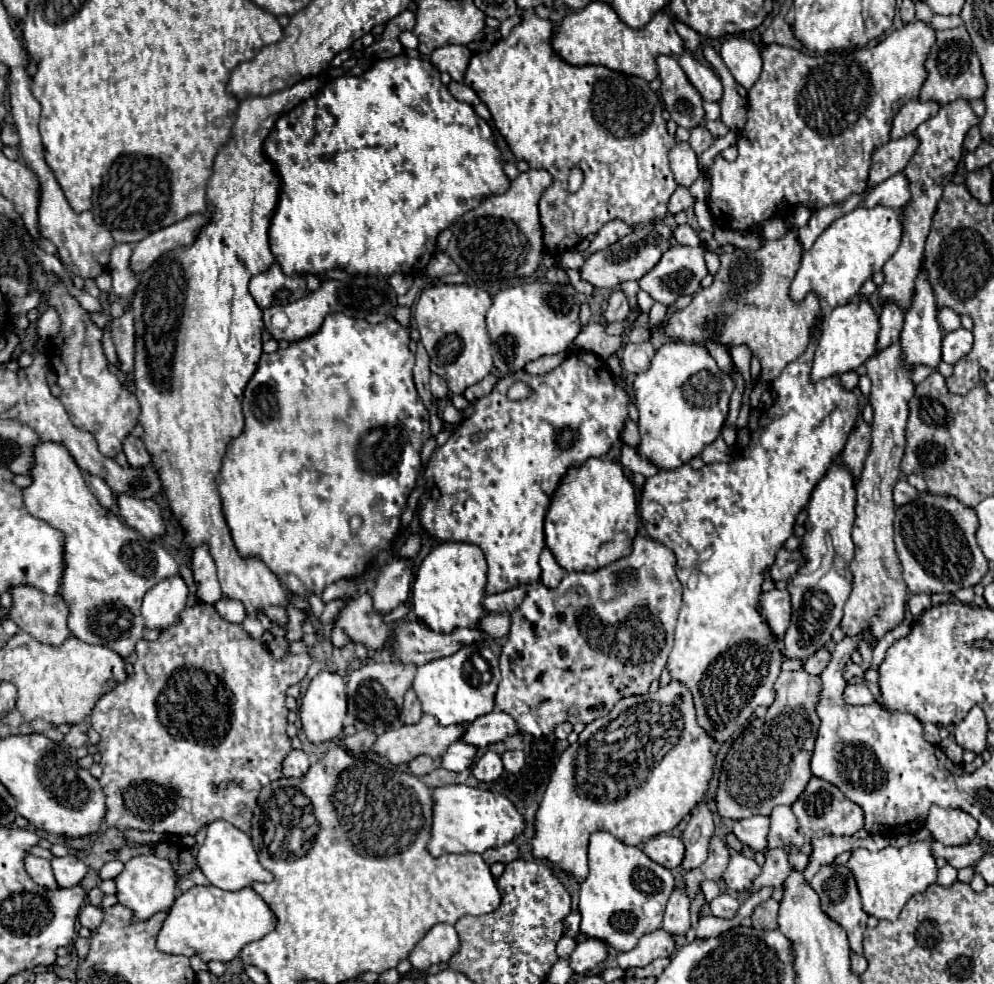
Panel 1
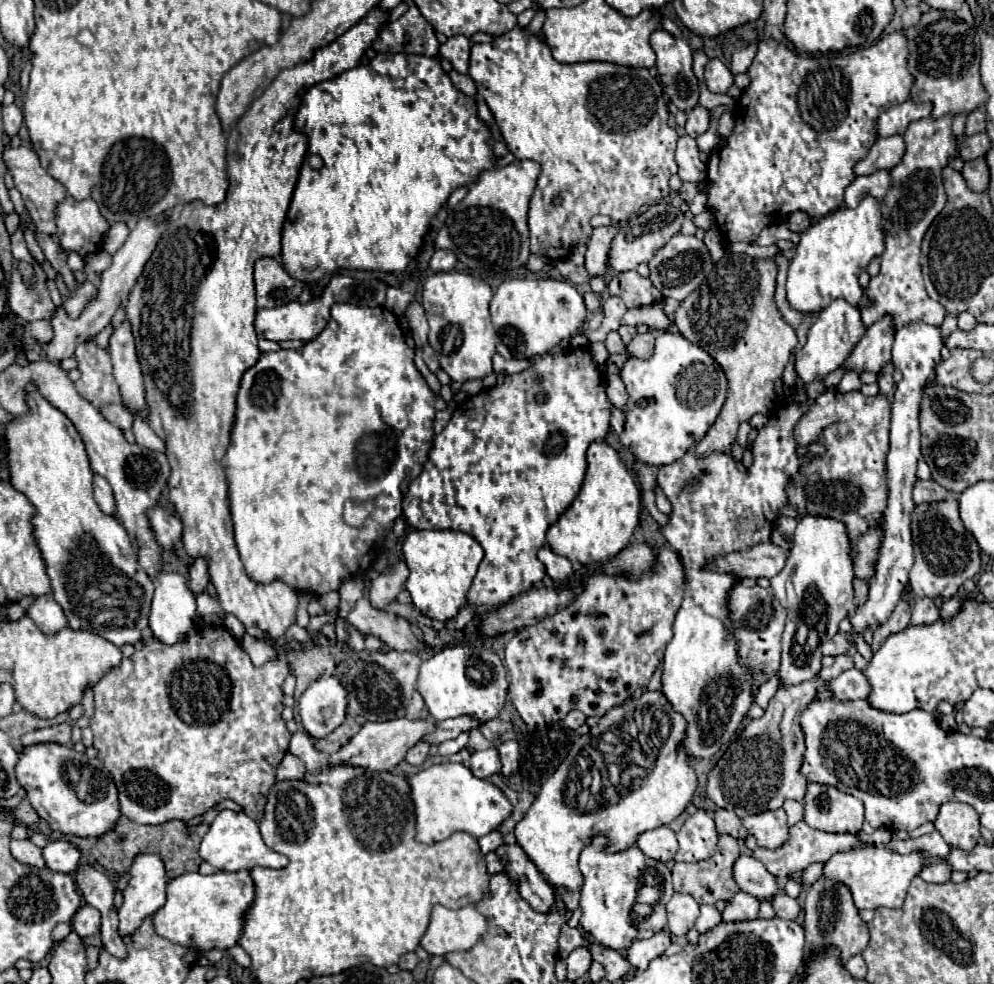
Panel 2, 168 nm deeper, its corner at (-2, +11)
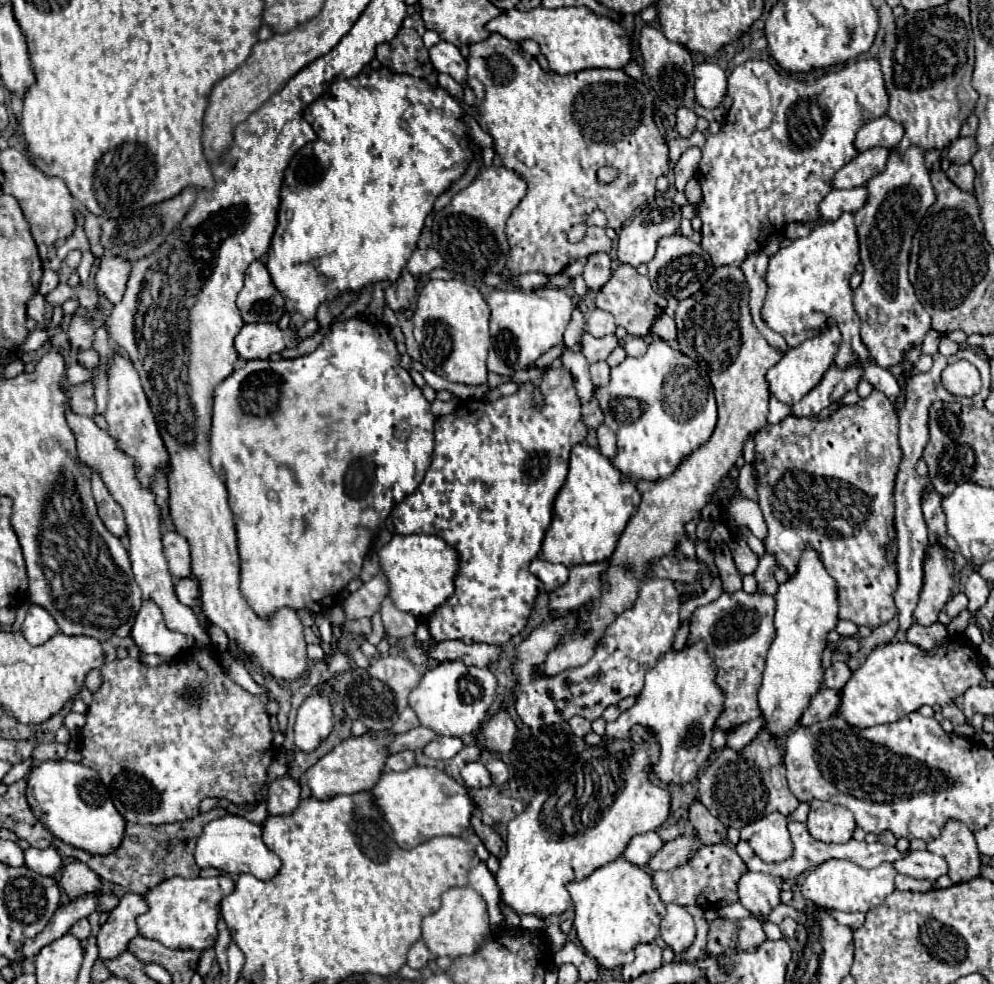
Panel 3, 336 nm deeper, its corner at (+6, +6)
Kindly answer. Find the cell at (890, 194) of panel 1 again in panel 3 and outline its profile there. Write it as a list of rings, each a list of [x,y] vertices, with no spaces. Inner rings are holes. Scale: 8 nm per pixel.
[[[864,186],[850,188],[850,190],[830,190],[824,202],[820,202],[820,218],[822,220],[836,220],[844,212],[856,212],[864,206],[868,192]]]

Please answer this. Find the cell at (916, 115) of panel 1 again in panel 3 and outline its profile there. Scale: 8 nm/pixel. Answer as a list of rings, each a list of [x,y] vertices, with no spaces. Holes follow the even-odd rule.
[[[882,116],[878,120],[872,120],[872,122],[864,124],[856,132],[854,146],[858,148],[858,152],[864,152],[864,150],[874,148],[874,146],[884,146],[884,148],[890,150],[900,142],[902,136],[904,136],[902,124],[890,120],[888,116]]]

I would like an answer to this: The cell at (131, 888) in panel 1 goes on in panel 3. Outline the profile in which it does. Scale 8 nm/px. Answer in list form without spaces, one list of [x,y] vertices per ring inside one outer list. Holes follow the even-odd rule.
[[[126,894],[120,898],[118,906],[110,912],[106,924],[96,936],[98,960],[106,962],[118,958],[128,948],[128,942],[138,936],[136,918],[144,912],[148,912],[148,906],[142,896]]]

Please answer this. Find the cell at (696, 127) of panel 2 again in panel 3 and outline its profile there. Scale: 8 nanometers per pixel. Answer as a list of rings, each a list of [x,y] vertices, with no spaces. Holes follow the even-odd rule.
[[[678,108],[676,110],[676,132],[682,138],[688,138],[694,132],[696,120],[698,120],[698,116],[694,114],[694,110],[690,110],[690,108]]]

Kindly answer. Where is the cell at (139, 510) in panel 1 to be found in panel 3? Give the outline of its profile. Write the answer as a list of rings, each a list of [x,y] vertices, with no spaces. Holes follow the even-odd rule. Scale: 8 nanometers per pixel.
[[[166,532],[162,536],[164,544],[164,556],[168,560],[170,574],[176,578],[188,578],[192,574],[190,566],[190,546],[178,532]]]

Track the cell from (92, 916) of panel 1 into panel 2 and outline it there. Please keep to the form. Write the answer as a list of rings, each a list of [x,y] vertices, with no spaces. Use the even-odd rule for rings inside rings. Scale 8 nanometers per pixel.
[[[84,905],[76,911],[74,919],[72,919],[72,929],[80,935],[80,937],[88,937],[94,931],[100,929],[100,911],[92,909],[90,905]]]

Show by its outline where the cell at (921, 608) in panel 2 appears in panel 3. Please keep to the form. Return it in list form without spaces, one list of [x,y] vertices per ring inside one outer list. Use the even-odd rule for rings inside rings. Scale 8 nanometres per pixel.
[[[940,622],[932,624],[932,626],[914,624],[906,632],[906,640],[912,642],[914,646],[920,646],[926,654],[932,654],[932,650],[936,650],[936,646],[940,646],[940,642],[944,642],[944,638],[948,638],[948,632]]]

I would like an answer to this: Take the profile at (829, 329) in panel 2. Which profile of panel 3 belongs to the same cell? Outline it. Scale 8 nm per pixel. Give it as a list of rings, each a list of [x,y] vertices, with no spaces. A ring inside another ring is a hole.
[[[828,322],[828,326],[824,330],[820,330],[820,334],[816,338],[810,338],[810,340],[802,342],[800,346],[790,348],[782,356],[782,360],[776,366],[772,366],[766,374],[770,396],[774,396],[776,400],[780,400],[782,404],[788,404],[788,406],[800,402],[800,398],[806,396],[820,382],[820,378],[826,374],[826,370],[832,366],[838,346],[840,346],[840,332],[838,332],[836,324]]]

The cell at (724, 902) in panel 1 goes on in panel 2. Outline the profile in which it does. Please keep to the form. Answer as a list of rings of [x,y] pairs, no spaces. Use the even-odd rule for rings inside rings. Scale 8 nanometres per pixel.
[[[740,891],[736,893],[724,913],[722,913],[722,921],[746,921],[746,919],[756,919],[758,917],[758,899]]]

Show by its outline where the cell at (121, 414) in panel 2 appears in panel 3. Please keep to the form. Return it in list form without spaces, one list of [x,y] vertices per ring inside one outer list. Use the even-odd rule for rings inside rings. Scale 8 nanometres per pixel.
[[[92,382],[70,384],[66,390],[68,390],[68,396],[70,396],[70,406],[72,406],[72,410],[76,414],[86,414],[86,416],[94,416],[96,414]]]

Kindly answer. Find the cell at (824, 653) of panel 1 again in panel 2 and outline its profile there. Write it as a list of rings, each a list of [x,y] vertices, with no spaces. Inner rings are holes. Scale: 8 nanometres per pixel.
[[[836,635],[836,637],[832,637],[832,639],[828,639],[824,645],[820,645],[820,651],[822,651],[822,655],[832,655],[832,657],[836,657],[836,655],[842,655],[842,653],[848,653],[848,649],[852,647],[852,641],[846,637],[846,635]]]

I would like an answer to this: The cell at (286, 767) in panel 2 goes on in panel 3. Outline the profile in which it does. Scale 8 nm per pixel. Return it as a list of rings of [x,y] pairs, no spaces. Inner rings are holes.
[[[282,776],[270,784],[270,790],[268,790],[268,814],[270,816],[292,814],[298,804],[300,804],[300,786],[296,780]]]

